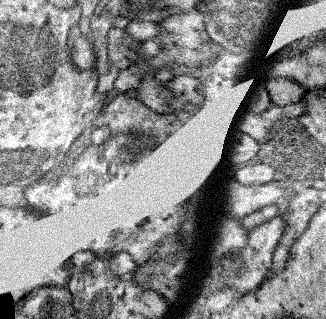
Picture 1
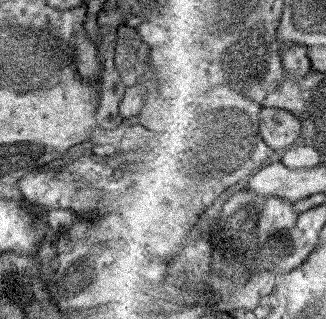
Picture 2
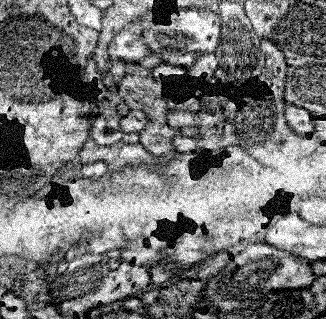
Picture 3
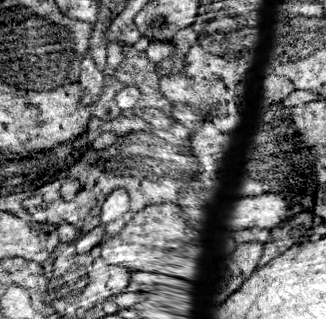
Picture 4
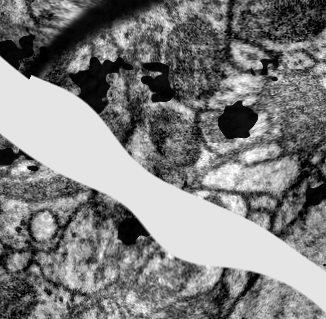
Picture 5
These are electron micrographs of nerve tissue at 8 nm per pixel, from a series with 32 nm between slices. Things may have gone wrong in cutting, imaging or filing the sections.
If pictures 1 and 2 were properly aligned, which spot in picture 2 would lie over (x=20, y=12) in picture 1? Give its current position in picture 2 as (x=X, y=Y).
(x=19, y=17)

